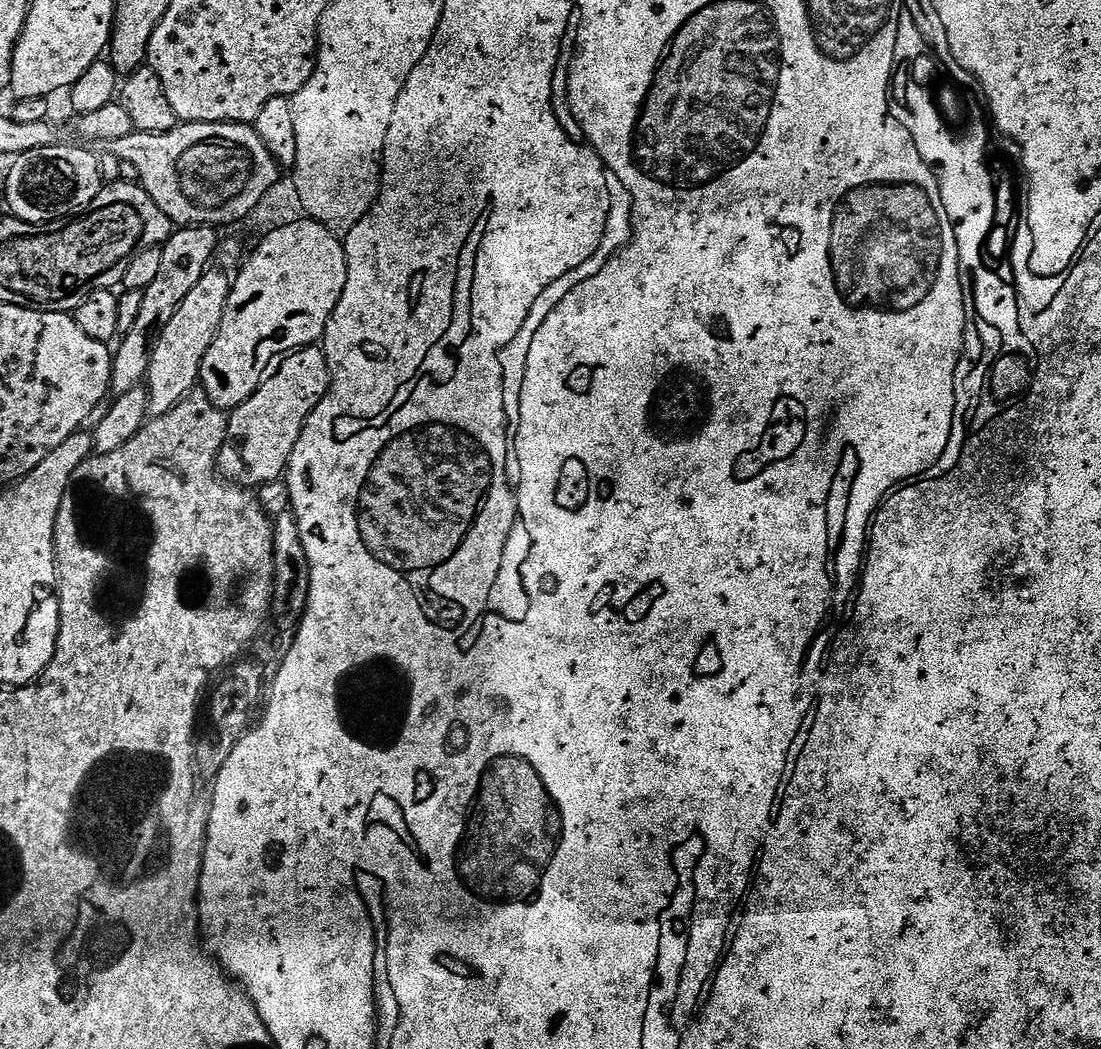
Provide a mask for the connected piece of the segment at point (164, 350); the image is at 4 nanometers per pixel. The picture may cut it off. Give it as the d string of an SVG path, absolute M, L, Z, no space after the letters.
M216 266L209 267L207 272L198 278L198 283L182 298L178 310L174 310L174 318L162 330L162 334L152 346L152 361L148 367L146 387L148 390L149 417L171 414L200 382L202 362L216 340L222 322L222 314L226 310L226 302L230 298L233 277L219 272Z

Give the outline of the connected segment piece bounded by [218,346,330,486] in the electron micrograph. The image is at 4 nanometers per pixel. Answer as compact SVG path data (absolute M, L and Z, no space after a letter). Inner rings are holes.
M323 347L301 348L285 355L279 364L275 371L257 386L255 394L246 398L244 404L231 409L228 416L228 434L224 445L220 447L218 468L227 479L235 483L245 486L259 486L269 484L271 480L281 479L288 470L288 459L300 437L300 431L304 429L305 420L318 406L320 399L328 392L330 373L328 359L324 357Z

